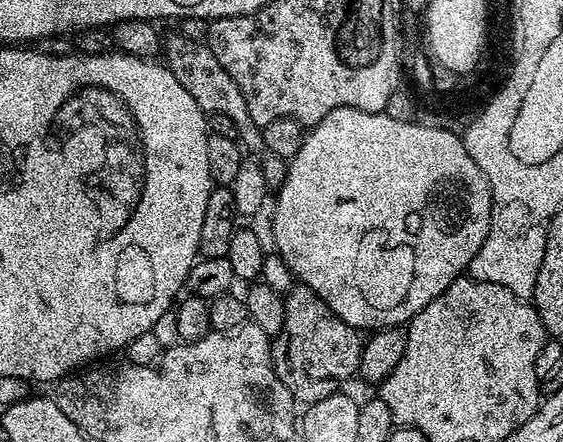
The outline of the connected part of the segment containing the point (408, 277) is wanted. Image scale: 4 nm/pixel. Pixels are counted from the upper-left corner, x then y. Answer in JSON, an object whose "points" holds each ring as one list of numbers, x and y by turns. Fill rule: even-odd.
{"points":[[338,108,329,114,325,114,322,122,314,125,304,135,303,144,297,150,295,156,289,160,287,176,283,179,283,183,278,185,277,192,279,192,279,197,275,200,275,213,271,216,271,236,275,239,274,251,284,260,288,270,298,283,305,285,309,290,313,290,313,294,317,294,317,298,321,298,321,302,325,302,325,306,329,306,329,310,333,310,333,314,337,314,337,318,341,318,349,327,356,330,364,330,363,328,367,328,366,330,397,328,410,322,418,312,425,310,425,306,429,306,429,302,433,302,433,298,441,295,454,280,458,280,460,276,470,269,473,262,473,254,477,254,477,250,481,250,491,225,491,187,481,170,481,166,477,166,477,162,473,162,473,158,469,158,469,150,463,144,462,139,458,135,454,136,447,128,434,128,431,124,421,124,421,122,397,122,393,120,391,115,384,114,383,112,362,112,356,108]]}

